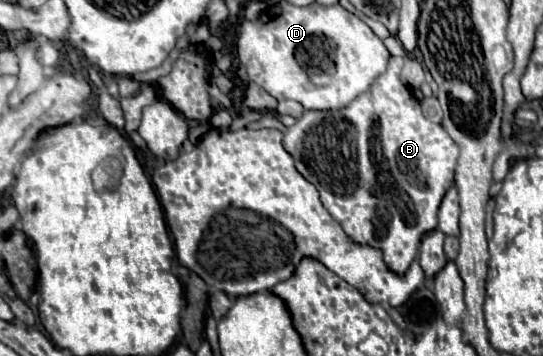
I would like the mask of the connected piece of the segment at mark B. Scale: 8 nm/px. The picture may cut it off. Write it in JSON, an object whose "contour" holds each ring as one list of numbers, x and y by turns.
{"contour":[[389,69,353,103,337,111,305,111,283,135,283,147,295,161,295,169,317,187,323,207,341,223,349,239,359,245,381,249,387,269,403,275,415,261,421,237,437,229,437,209,445,193,455,185,459,147,447,131,423,117,419,101]]}

